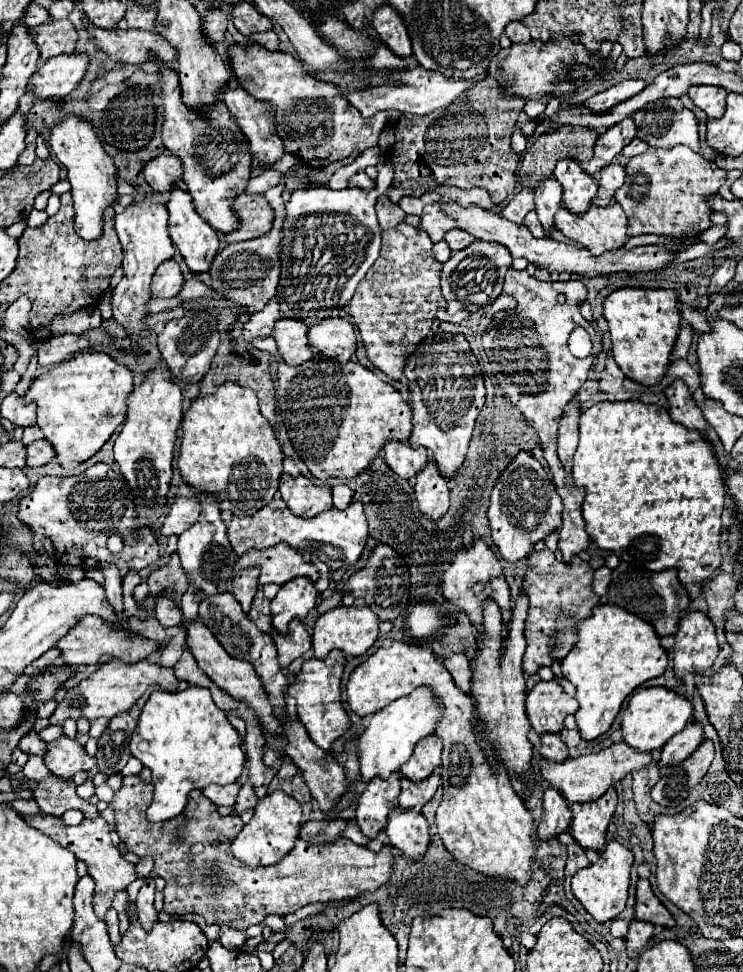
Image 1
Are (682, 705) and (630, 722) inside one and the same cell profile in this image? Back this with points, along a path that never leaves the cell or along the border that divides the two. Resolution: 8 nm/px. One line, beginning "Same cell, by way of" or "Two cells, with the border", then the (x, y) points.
Same cell, by way of (655, 717)

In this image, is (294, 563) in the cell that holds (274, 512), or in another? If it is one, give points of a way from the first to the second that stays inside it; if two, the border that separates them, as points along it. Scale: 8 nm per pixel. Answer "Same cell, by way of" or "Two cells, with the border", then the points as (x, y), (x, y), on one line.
Two cells, with the border (236, 556), (246, 553), (249, 549), (269, 549), (269, 547), (274, 547), (278, 544), (287, 544), (290, 548), (302, 553)

